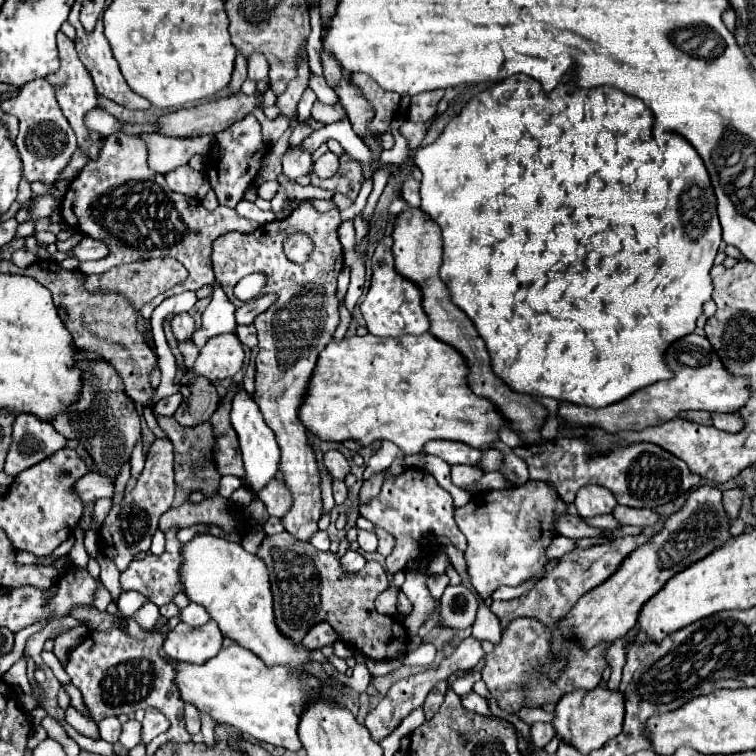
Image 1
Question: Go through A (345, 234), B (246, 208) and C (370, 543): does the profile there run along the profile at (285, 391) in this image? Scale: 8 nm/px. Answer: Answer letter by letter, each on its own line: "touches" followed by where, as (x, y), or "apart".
A: touches (338, 236)
B: touches (267, 222)
C: apart

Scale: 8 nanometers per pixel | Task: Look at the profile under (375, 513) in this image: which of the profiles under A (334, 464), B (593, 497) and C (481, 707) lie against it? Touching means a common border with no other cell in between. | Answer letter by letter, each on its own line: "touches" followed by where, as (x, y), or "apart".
A: apart
B: apart
C: apart

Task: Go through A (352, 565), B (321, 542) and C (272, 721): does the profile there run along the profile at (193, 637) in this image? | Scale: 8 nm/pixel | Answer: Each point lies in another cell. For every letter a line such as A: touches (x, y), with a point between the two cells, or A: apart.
A: apart
B: apart
C: touches (203, 662)

